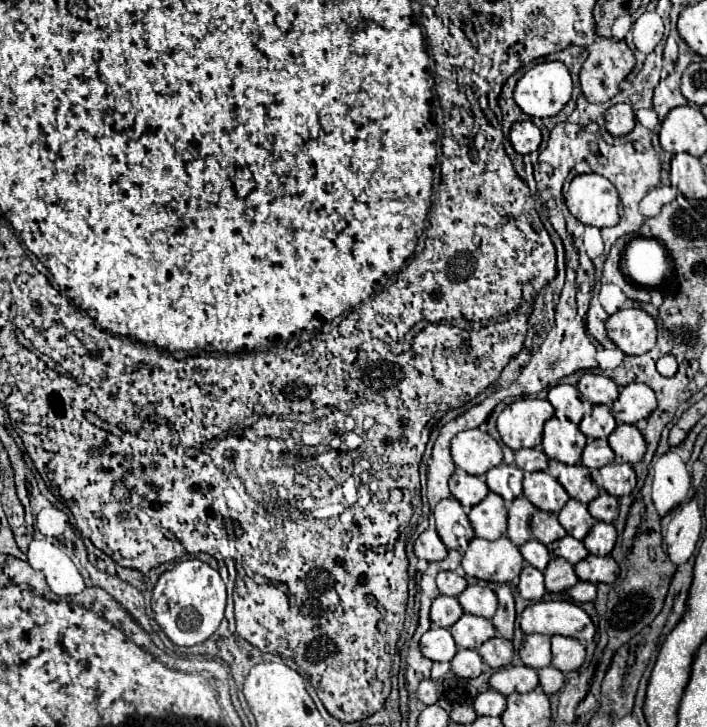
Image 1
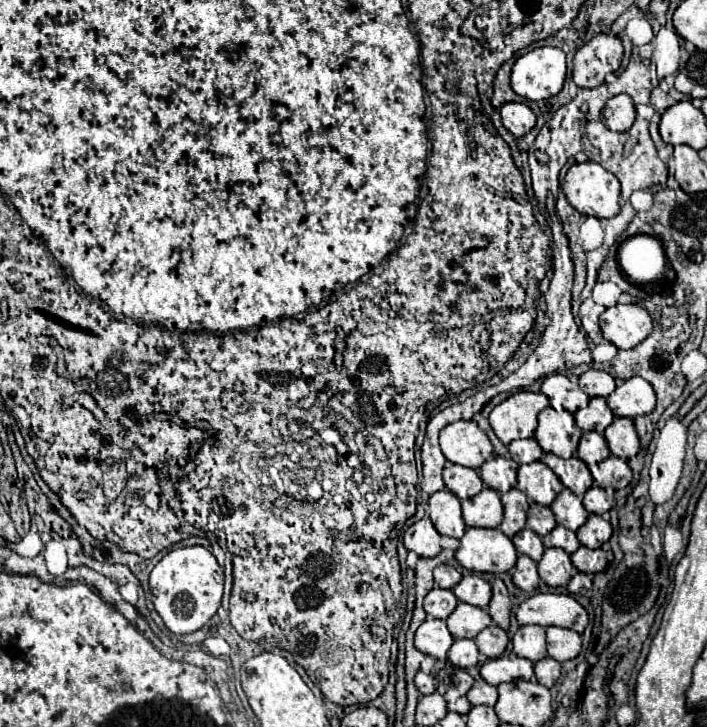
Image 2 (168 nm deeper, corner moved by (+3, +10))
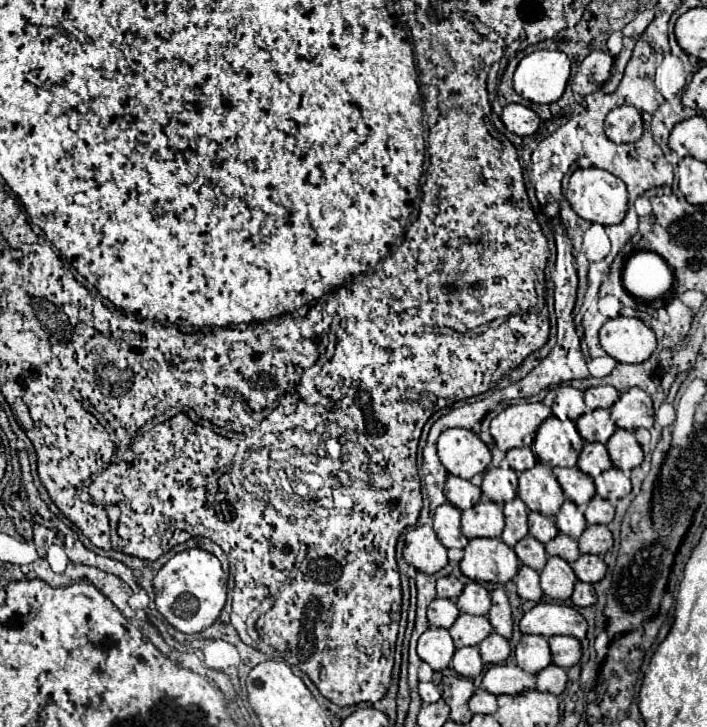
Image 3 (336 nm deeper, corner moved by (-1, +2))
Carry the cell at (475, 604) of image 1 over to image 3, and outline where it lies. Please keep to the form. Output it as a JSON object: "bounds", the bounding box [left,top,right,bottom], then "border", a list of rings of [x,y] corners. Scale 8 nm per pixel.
{"bounds":[457,583,491,615],"border":[[[469,583],[457,597],[457,607],[471,615],[487,615],[491,607],[491,595],[479,583]]]}

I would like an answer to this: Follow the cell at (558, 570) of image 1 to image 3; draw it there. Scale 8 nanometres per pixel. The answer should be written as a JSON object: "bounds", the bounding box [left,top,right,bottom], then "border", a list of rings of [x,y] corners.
{"bounds":[541,557,577,601],"border":[[[549,557],[545,569],[541,571],[541,589],[547,597],[555,601],[565,601],[571,597],[577,577],[571,565],[561,557]]]}

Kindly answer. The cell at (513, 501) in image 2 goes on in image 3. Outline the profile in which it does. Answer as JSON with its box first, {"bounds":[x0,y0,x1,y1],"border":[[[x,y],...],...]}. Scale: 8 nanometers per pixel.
{"bounds":[501,497,529,547],"border":[[[515,497],[513,501],[503,505],[505,529],[503,529],[501,539],[509,547],[515,547],[515,543],[527,535],[527,513],[529,513],[529,509],[525,507],[525,503],[519,497]]]}

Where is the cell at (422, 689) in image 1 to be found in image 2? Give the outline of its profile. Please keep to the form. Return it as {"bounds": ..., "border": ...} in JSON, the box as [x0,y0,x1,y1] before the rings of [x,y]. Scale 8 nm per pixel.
{"bounds":[415,671,435,695],"border":[[[419,671],[419,673],[415,675],[415,685],[417,685],[417,689],[419,689],[421,695],[429,695],[429,693],[435,691],[435,681],[433,681],[433,677],[427,675],[427,673],[423,673],[423,671]]]}

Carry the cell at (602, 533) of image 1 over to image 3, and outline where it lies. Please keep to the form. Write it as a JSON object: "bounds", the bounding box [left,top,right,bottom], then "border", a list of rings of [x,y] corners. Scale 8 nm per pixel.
{"bounds":[577,525,613,557],"border":[[[589,525],[577,541],[581,553],[593,553],[599,557],[613,547],[613,535],[605,525]]]}

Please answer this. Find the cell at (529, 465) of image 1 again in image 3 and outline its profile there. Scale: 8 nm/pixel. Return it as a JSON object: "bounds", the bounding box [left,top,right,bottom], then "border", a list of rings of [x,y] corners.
{"bounds":[507,447,537,473],"border":[[[529,447],[507,451],[507,461],[509,461],[509,465],[511,465],[517,473],[527,471],[527,469],[531,469],[531,467],[537,463],[537,461],[535,461],[535,455],[531,453]]]}

